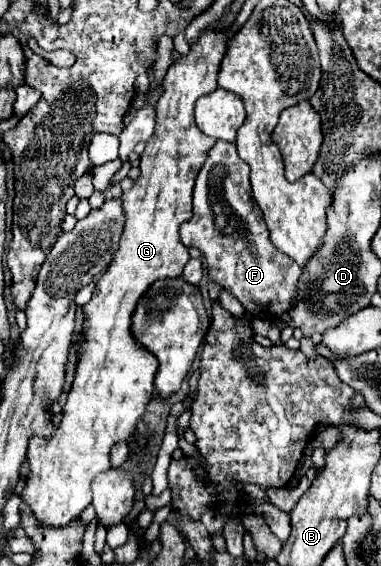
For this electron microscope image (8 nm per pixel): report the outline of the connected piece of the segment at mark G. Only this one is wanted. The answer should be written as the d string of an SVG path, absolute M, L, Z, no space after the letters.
M207 28L199 40L191 46L187 56L175 60L163 80L163 96L157 102L157 124L151 140L147 142L141 154L141 174L135 180L135 186L123 192L123 208L125 208L125 230L121 234L119 250L113 256L113 264L109 264L107 272L97 280L93 298L83 306L85 312L85 328L83 328L83 354L77 362L75 380L67 402L63 406L63 420L57 426L55 434L45 440L33 436L27 448L29 472L25 474L25 486L21 490L21 502L29 506L35 514L37 522L49 528L63 528L69 526L87 506L89 506L89 484L97 474L111 470L109 452L117 442L133 442L135 440L135 426L141 420L145 406L153 394L153 376L157 372L157 360L145 352L139 344L135 344L133 336L129 336L129 316L137 300L143 292L159 278L177 278L181 276L185 264L189 262L189 248L179 240L179 224L187 222L191 214L191 192L195 184L195 176L205 162L205 152L215 144L211 136L205 136L193 116L193 106L199 96L205 96L217 88L217 72L221 58L225 54L227 36L223 32L215 32Z

